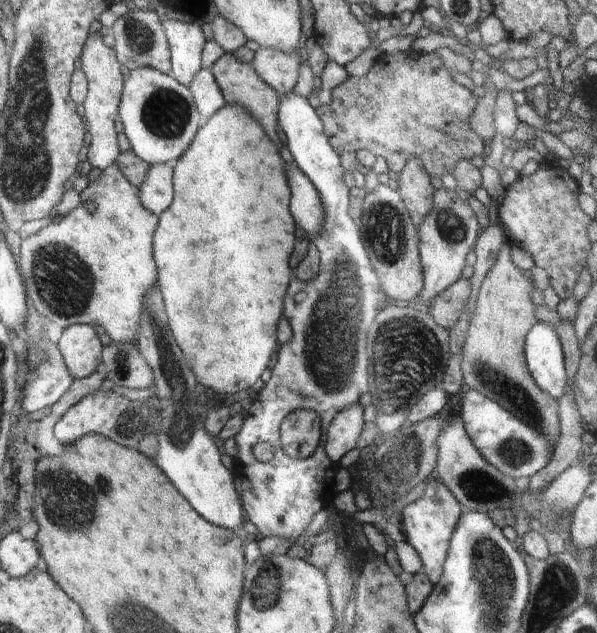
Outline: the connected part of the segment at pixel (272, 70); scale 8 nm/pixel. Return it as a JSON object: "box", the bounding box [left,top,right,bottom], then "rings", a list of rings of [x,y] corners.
{"box":[252,47,299,95],"rings":[[[259,47],[252,65],[255,72],[280,95],[293,93],[299,78],[299,59],[295,53]]]}

